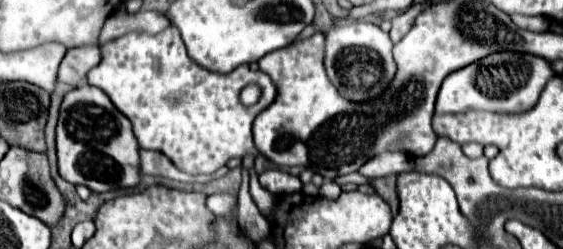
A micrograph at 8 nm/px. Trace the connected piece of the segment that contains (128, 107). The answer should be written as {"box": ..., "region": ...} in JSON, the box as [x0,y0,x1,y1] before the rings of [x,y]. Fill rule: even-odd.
{"box":[87,27,277,175],"region":[[[167,27],[165,31],[161,31],[157,35],[127,33],[119,39],[113,39],[113,41],[101,45],[101,53],[103,53],[103,59],[97,67],[93,67],[87,73],[87,81],[89,81],[89,85],[95,85],[101,91],[105,91],[107,97],[113,101],[113,105],[125,117],[129,117],[129,121],[133,123],[133,133],[135,133],[141,149],[153,149],[153,151],[165,153],[169,159],[173,159],[173,163],[181,171],[191,173],[191,175],[215,173],[219,167],[227,165],[227,161],[233,157],[259,155],[259,151],[253,143],[251,125],[253,125],[255,117],[263,109],[267,109],[277,95],[277,87],[267,73],[251,71],[249,65],[241,65],[227,75],[211,73],[211,71],[199,67],[193,59],[189,59],[177,27]],[[249,83],[257,83],[263,89],[259,103],[253,107],[245,107],[239,101],[239,91]]]}

